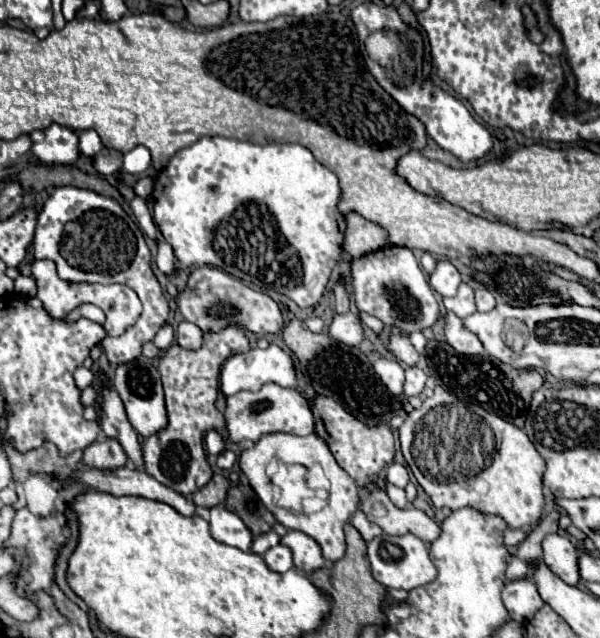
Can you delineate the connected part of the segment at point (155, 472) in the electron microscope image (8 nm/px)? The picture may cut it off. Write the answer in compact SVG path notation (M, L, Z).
M229 326L217 334L205 334L203 346L199 350L183 350L179 344L173 344L159 358L169 426L161 430L161 434L153 434L143 442L143 462L149 476L167 488L173 488L181 496L191 496L213 476L203 450L203 434L211 428L223 428L223 414L215 408L215 398L219 392L219 370L231 354L247 350L249 340L245 330Z

